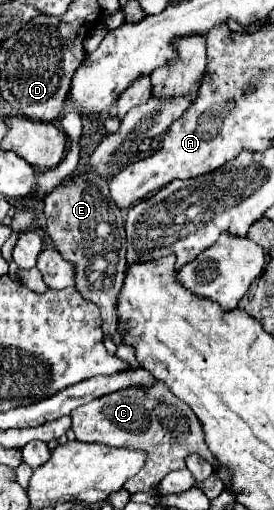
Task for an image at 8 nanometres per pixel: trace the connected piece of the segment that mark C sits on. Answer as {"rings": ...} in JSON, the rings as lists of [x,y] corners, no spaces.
{"rings":[[[155,383],[149,391],[143,389],[125,389],[115,391],[111,395],[93,399],[91,403],[75,409],[71,413],[75,431],[75,437],[85,443],[105,443],[109,447],[127,447],[127,449],[143,449],[147,453],[147,463],[143,469],[125,483],[127,491],[149,491],[155,489],[157,483],[173,469],[185,467],[185,457],[191,453],[201,455],[209,463],[213,463],[215,473],[223,479],[227,485],[231,475],[217,463],[217,459],[211,455],[211,451],[205,445],[205,433],[195,417],[195,413],[181,403],[167,387],[165,383]]]}

